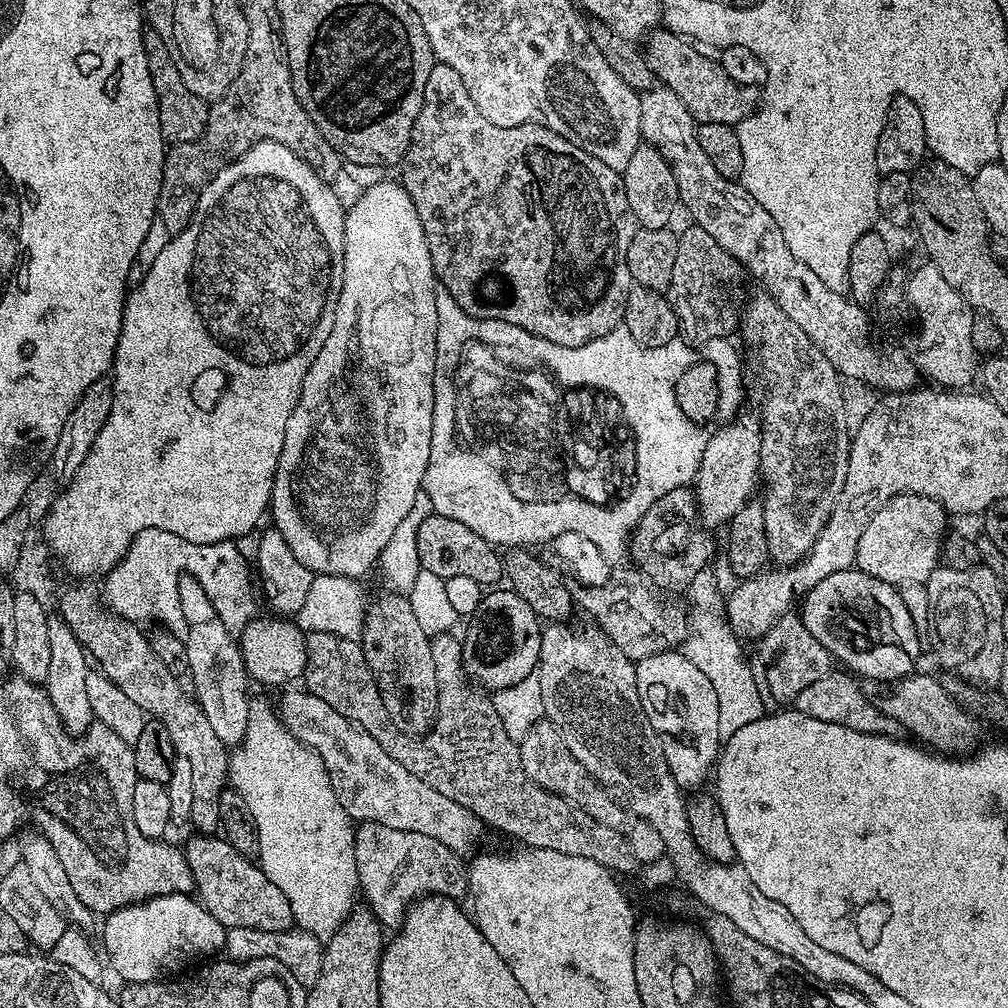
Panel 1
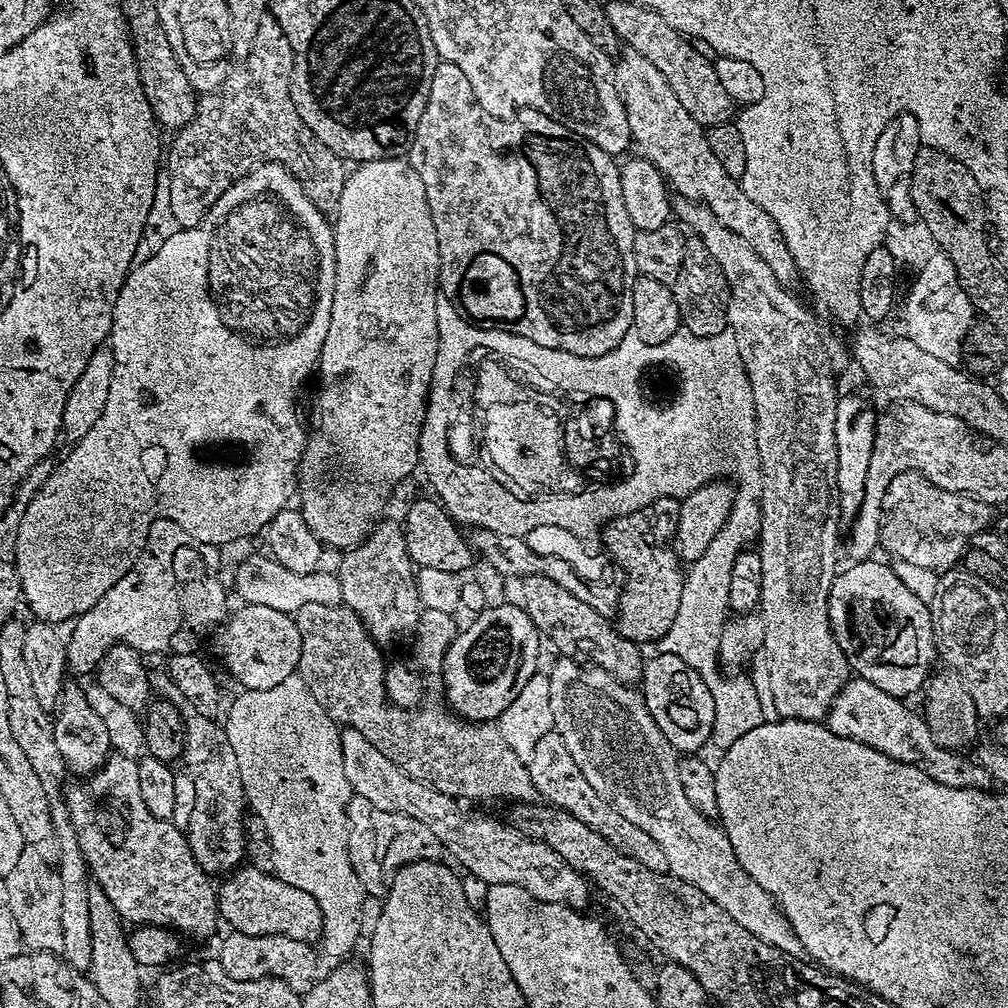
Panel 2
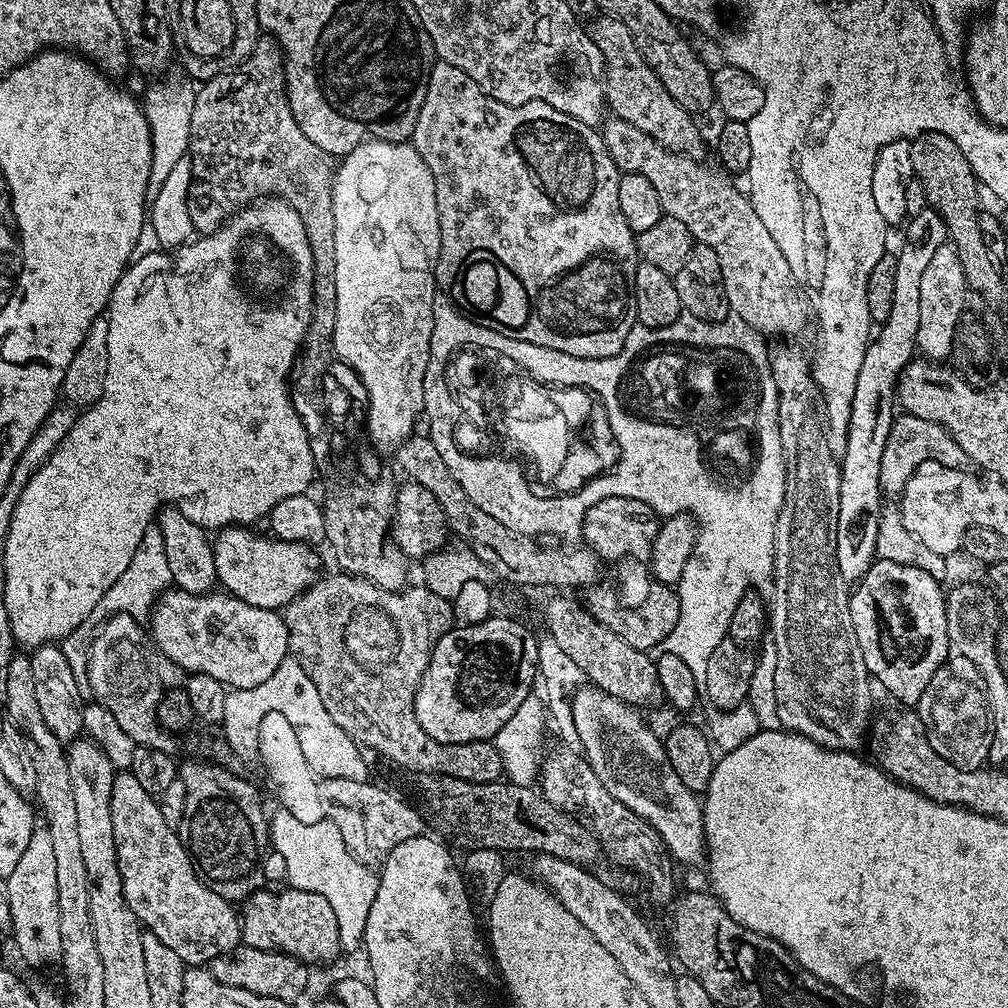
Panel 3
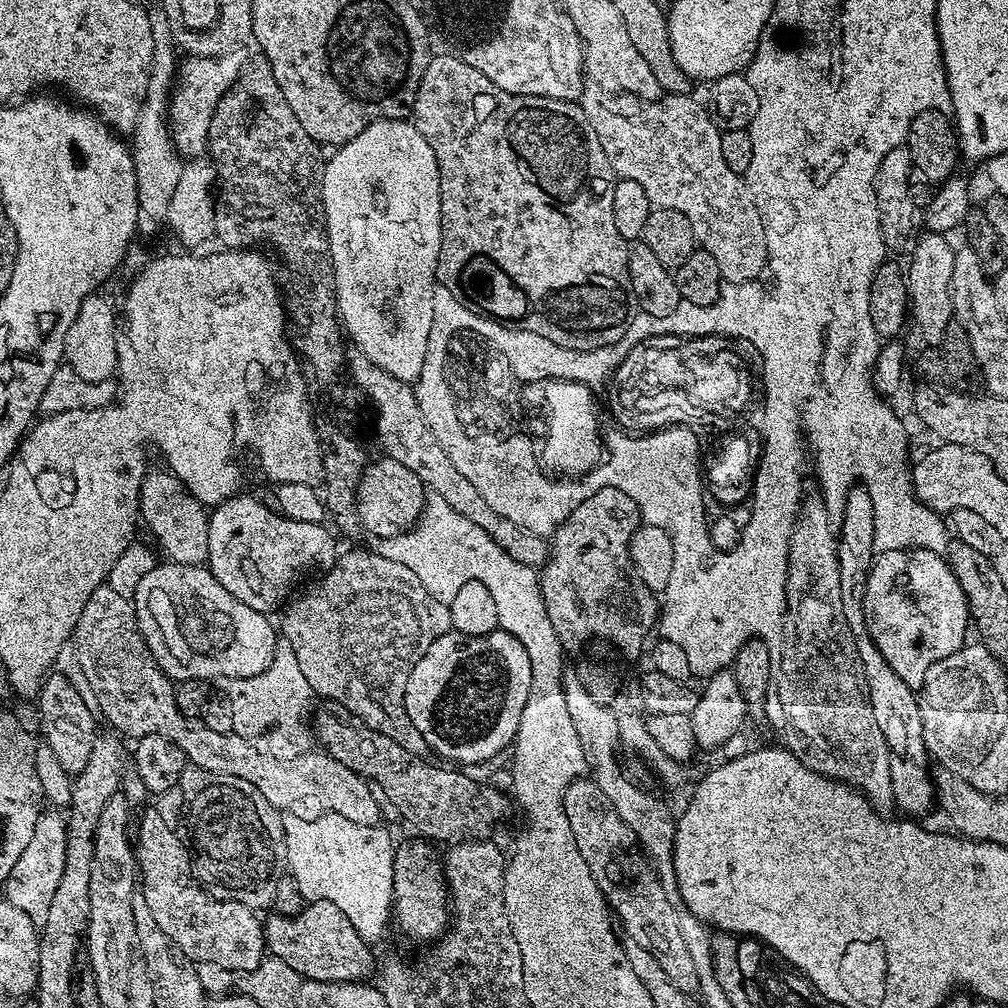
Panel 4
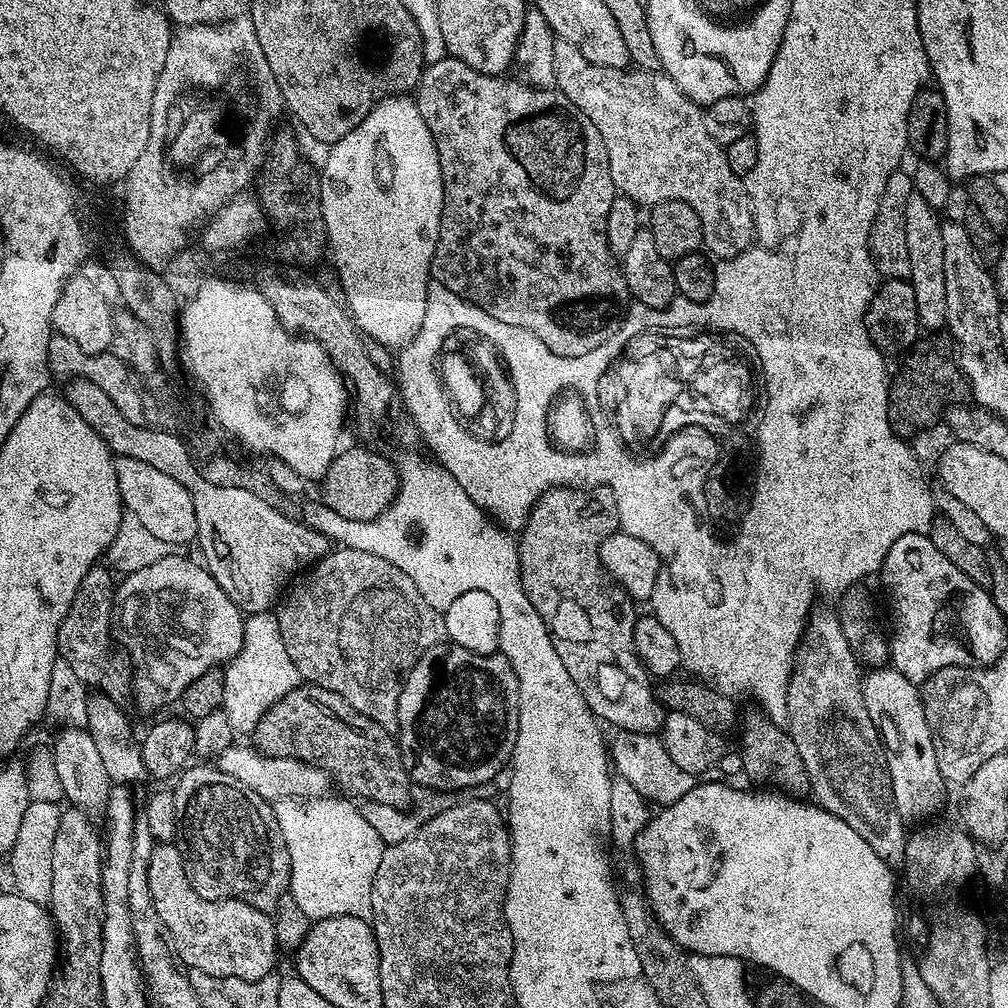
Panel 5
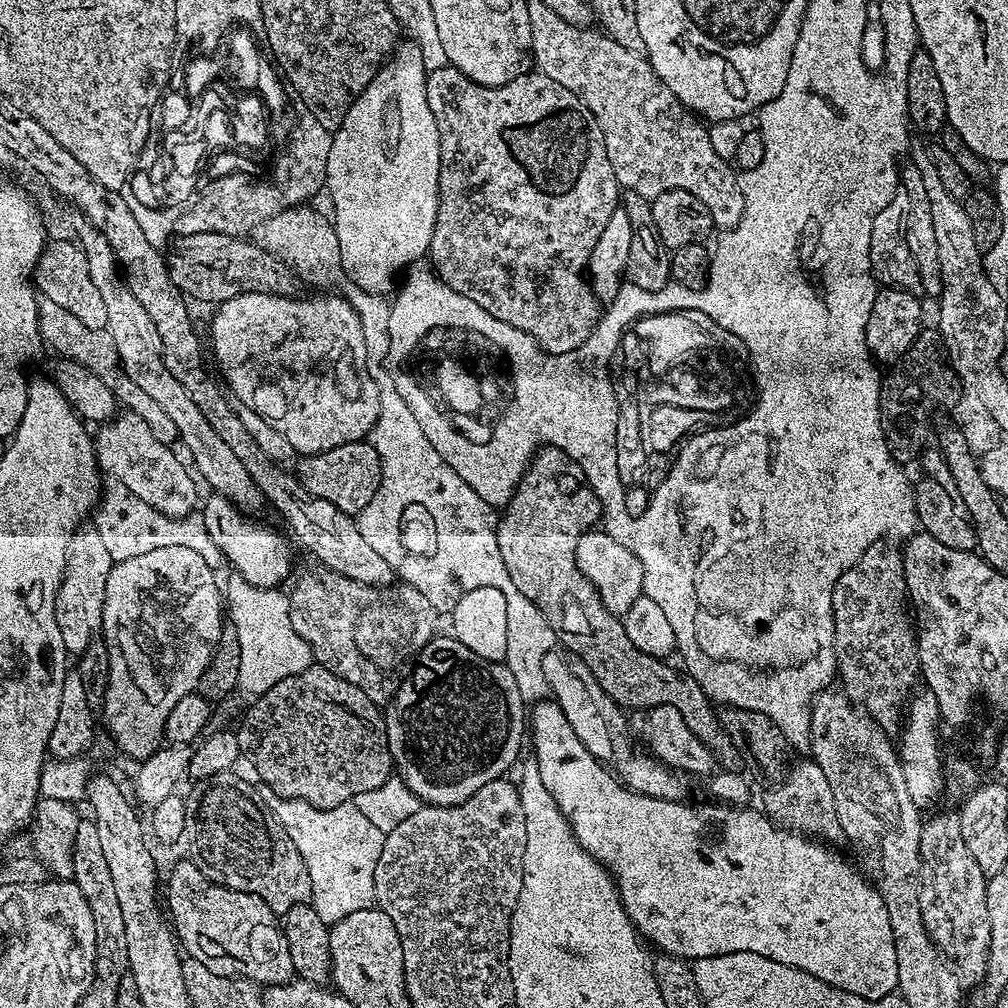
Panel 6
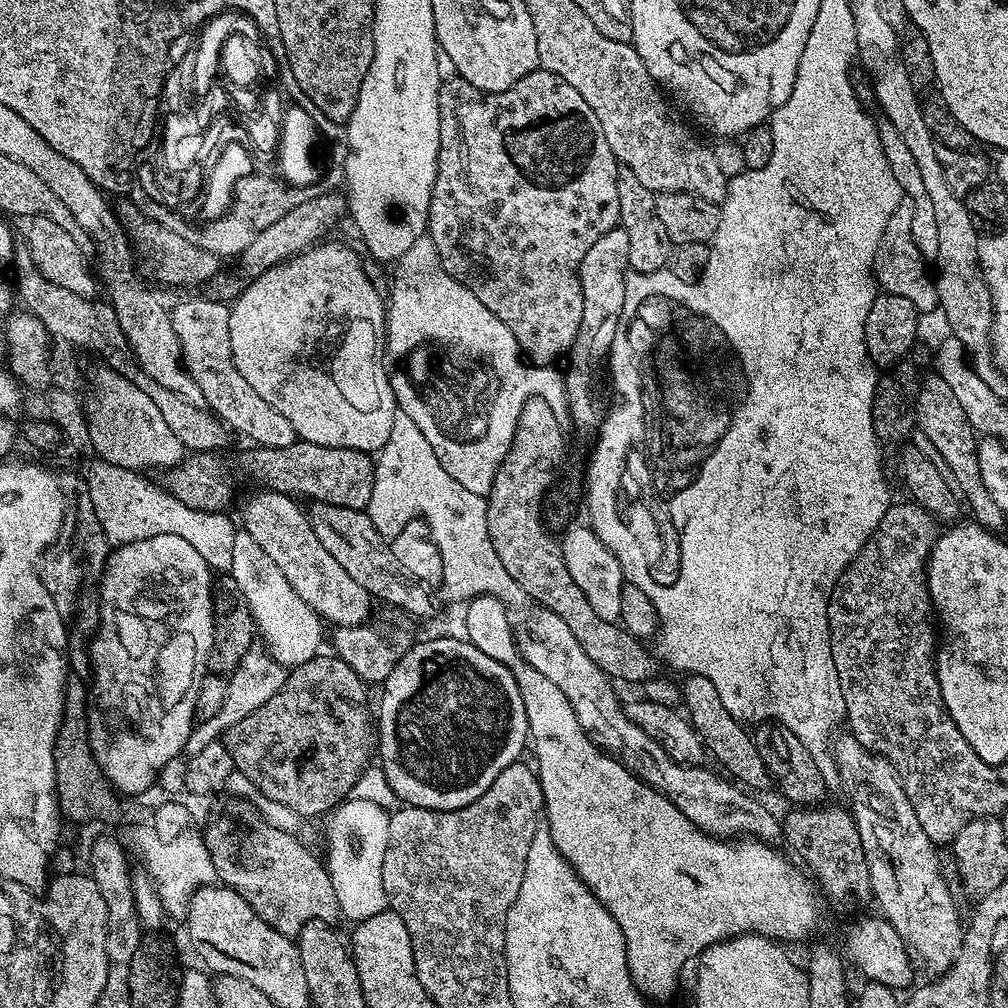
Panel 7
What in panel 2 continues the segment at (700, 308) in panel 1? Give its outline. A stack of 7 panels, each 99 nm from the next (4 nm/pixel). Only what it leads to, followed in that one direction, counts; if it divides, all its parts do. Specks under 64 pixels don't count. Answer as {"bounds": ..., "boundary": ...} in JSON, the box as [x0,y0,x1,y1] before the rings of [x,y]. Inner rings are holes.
{"bounds":[671,238,728,336],"boundary":[[[688,238],[684,241],[684,257],[678,276],[671,285],[676,296],[678,310],[683,327],[695,336],[715,336],[728,328],[728,283],[726,274],[718,262],[714,262],[714,254],[706,250],[700,240]]]}

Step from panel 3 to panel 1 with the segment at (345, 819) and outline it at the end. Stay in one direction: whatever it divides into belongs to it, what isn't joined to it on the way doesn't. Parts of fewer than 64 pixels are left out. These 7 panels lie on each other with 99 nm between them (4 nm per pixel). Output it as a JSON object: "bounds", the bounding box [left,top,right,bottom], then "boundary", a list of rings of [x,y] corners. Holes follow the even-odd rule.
{"bounds":[355,822,469,929],"boundary":[[[378,822],[361,823],[355,829],[355,855],[359,864],[359,891],[369,900],[370,910],[385,929],[399,929],[404,915],[413,903],[422,896],[440,894],[449,898],[460,898],[469,891],[466,864],[457,853],[452,852],[442,842],[434,838],[426,838],[426,834],[414,834],[410,830],[390,830],[390,826],[382,826]]]}

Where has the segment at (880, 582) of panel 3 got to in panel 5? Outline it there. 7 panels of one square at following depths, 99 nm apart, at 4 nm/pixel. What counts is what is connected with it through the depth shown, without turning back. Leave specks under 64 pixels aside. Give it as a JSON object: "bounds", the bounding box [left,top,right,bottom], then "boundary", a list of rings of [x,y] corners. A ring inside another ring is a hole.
{"bounds":[882,532,1006,685],"boundary":[[[922,532],[902,534],[884,559],[882,577],[884,588],[892,599],[892,608],[896,611],[896,629],[890,632],[890,664],[905,675],[910,682],[923,685],[938,670],[964,666],[968,660],[968,639],[972,636],[972,660],[976,666],[995,664],[1005,655],[1004,628],[1006,621],[994,606],[991,591],[983,584],[976,584],[938,546],[934,546],[931,535]]]}

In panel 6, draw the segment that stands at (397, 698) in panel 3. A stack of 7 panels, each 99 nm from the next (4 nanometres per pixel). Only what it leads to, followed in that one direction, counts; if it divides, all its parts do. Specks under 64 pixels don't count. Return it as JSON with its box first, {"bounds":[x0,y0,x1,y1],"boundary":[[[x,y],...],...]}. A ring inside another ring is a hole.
{"bounds":[289,570,438,706],"boundary":[[[320,570],[318,574],[310,574],[304,577],[289,593],[289,610],[292,626],[296,633],[306,641],[311,647],[313,659],[321,666],[330,670],[339,677],[345,677],[346,682],[350,682],[354,686],[358,686],[364,693],[371,698],[376,704],[381,706],[387,705],[392,697],[396,695],[396,691],[400,689],[401,680],[405,679],[406,673],[410,668],[410,661],[416,657],[420,651],[429,644],[432,637],[437,635],[436,619],[438,613],[434,606],[430,606],[430,602],[426,602],[426,598],[422,594],[418,594],[418,590],[414,590],[414,586],[403,582],[393,582],[386,585],[363,584],[362,582],[354,582],[344,575],[329,570]]]}

